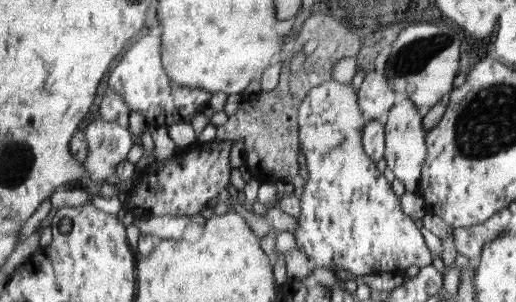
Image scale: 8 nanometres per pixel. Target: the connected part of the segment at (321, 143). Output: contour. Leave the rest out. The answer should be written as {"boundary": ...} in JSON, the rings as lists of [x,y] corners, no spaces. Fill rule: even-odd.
{"boundary":[[[328,81],[320,86],[314,87],[307,96],[302,100],[299,105],[298,121],[299,121],[299,148],[306,156],[306,165],[310,174],[308,180],[306,180],[306,186],[304,194],[299,198],[302,211],[298,220],[298,229],[296,233],[293,233],[296,237],[296,245],[298,249],[302,249],[310,259],[316,261],[315,267],[325,267],[332,269],[336,272],[338,269],[346,269],[348,273],[354,275],[366,275],[366,274],[378,274],[382,272],[396,272],[406,271],[408,268],[414,266],[424,267],[432,263],[432,255],[422,239],[422,233],[420,229],[414,225],[414,221],[410,219],[410,216],[406,215],[402,209],[402,202],[398,194],[394,191],[393,187],[390,187],[390,183],[386,181],[386,177],[383,173],[378,171],[376,163],[366,155],[363,148],[363,130],[366,128],[368,121],[358,104],[358,95],[356,95],[356,89],[351,84],[338,83],[338,81]]]}

